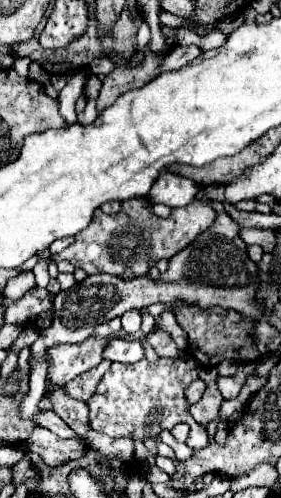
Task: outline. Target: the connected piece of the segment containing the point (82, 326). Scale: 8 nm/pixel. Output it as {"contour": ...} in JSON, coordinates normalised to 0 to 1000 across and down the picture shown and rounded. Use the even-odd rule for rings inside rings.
{"contour":[[[754,404],[754,416],[769,424],[769,444],[747,460],[733,460],[676,496],[641,504],[605,520],[598,540],[569,552],[569,560],[534,560],[527,552],[484,556],[484,560],[434,560],[413,552],[320,552],[292,568],[270,568],[242,584],[214,584],[192,600],[192,649],[185,657],[142,665],[135,685],[114,693],[107,713],[107,789],[78,805],[78,837],[128,841],[149,857],[178,861],[221,882],[263,882],[270,869],[185,825],[135,829],[135,805],[157,793],[157,753],[164,753],[164,701],[206,689],[292,689],[320,677],[342,653],[384,649],[406,637],[434,637],[463,620],[527,616],[541,608],[584,608],[605,616],[619,604],[648,604],[669,612],[698,612],[712,620],[747,616],[790,616],[790,620],[833,620],[861,637],[925,637],[932,616],[904,608],[904,584],[911,584],[911,556],[918,536],[883,516],[875,492],[861,488],[847,472],[847,448],[804,432],[797,412],[776,404]]]}

